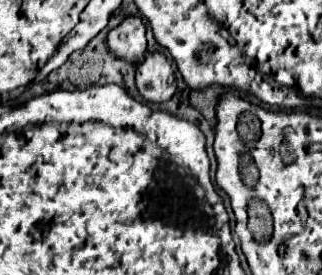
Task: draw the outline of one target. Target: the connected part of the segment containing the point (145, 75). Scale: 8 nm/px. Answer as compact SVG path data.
M161 50L145 54L145 60L137 66L137 90L143 98L155 104L167 102L175 94L175 70Z

